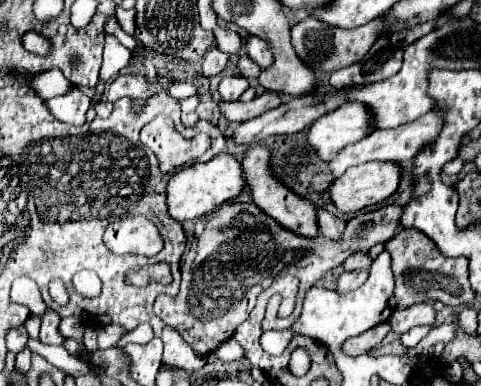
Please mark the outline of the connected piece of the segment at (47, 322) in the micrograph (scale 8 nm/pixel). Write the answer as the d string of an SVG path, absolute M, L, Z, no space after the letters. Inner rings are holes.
M47 309L47 313L41 317L39 340L42 343L53 343L56 345L63 343L65 337L59 331L59 321L61 321L61 317L55 311Z

